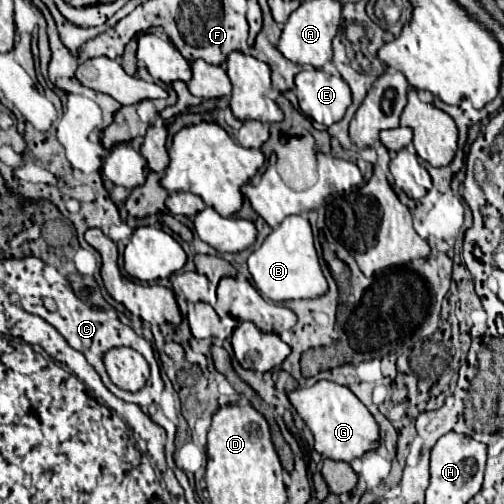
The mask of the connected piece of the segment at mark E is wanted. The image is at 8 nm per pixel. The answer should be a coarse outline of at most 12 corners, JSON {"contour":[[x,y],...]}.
{"contour":[[322,69],[296,75],[302,113],[326,127],[352,103],[348,83]]}

